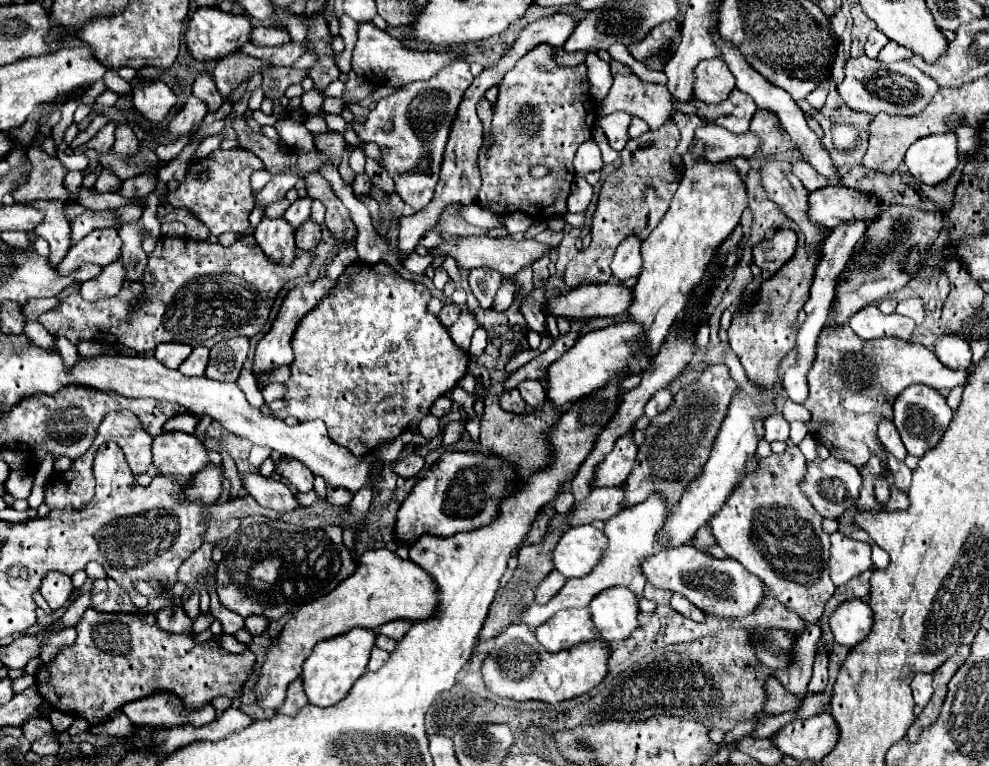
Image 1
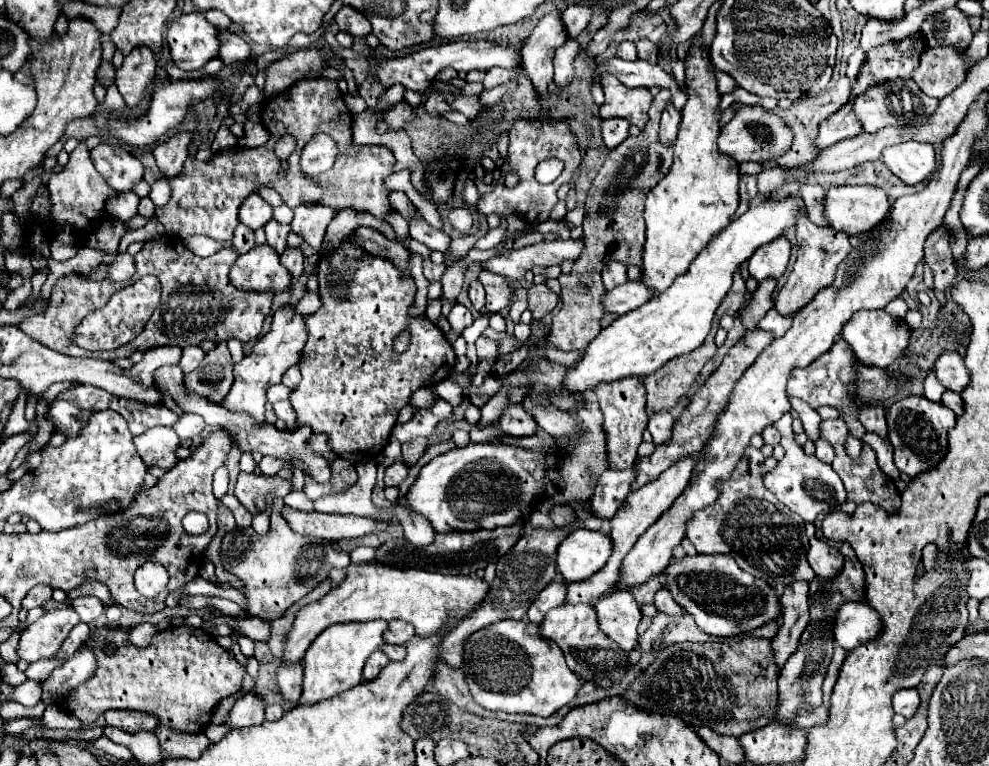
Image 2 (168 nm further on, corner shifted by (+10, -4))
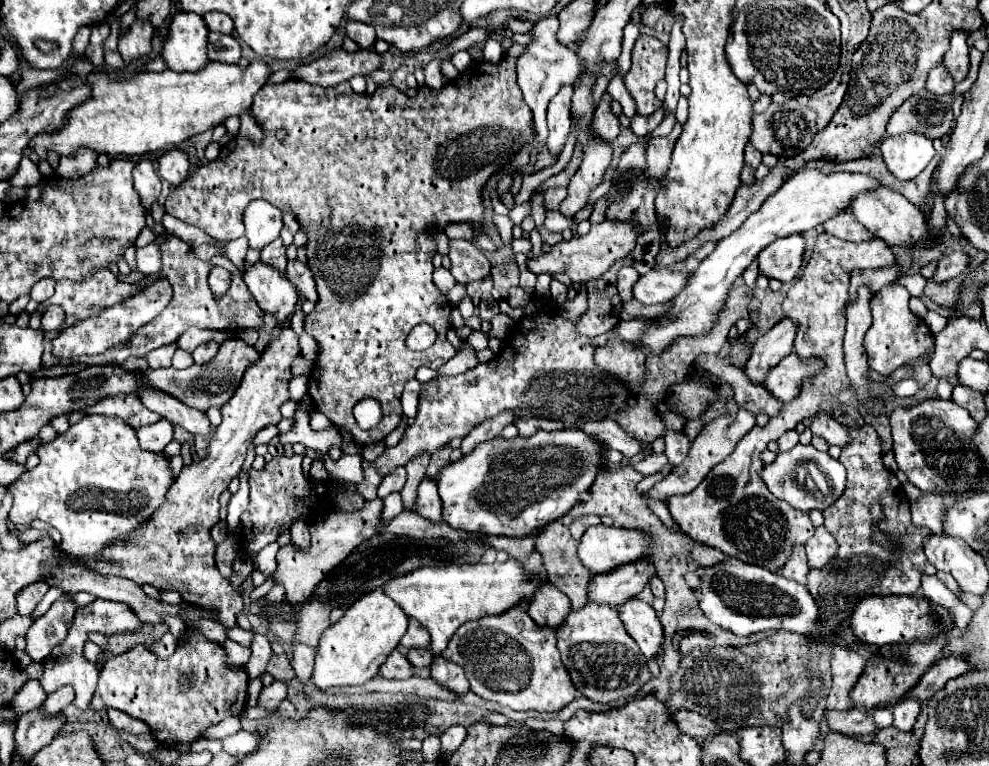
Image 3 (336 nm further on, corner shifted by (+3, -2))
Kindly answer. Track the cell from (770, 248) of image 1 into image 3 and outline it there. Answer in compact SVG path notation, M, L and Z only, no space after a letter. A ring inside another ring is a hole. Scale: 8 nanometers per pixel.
M785 236L763 248L757 256L759 272L767 278L777 278L783 284L793 282L801 268L801 256L805 250L803 236Z

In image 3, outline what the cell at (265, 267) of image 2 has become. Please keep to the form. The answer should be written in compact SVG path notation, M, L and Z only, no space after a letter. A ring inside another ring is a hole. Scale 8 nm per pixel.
M263 262L245 264L243 282L247 284L251 296L257 300L259 308L263 312L275 314L279 326L289 320L297 306L299 292L283 272L277 272Z

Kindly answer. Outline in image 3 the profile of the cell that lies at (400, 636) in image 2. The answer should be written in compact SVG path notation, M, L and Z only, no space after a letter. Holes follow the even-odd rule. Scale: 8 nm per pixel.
M409 620L409 628L405 632L405 636L401 638L401 648L409 650L409 648L429 648L429 632L417 622L417 620Z

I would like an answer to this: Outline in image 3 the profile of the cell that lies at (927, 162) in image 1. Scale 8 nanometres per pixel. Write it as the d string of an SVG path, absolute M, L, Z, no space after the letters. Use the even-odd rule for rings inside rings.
M899 134L881 142L881 152L887 168L899 180L917 178L935 156L933 140L923 134Z

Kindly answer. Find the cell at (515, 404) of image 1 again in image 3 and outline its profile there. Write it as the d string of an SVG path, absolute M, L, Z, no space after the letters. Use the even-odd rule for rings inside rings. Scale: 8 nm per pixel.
M525 418L525 420L515 420L515 426L521 436L533 436L539 430L553 432L553 430L563 430L565 426L557 420L547 420L547 418Z

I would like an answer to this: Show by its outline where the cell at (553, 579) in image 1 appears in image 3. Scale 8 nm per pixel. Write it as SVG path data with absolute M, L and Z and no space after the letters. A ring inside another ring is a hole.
M545 584L535 592L527 612L539 626L557 628L571 612L571 600L555 584Z

